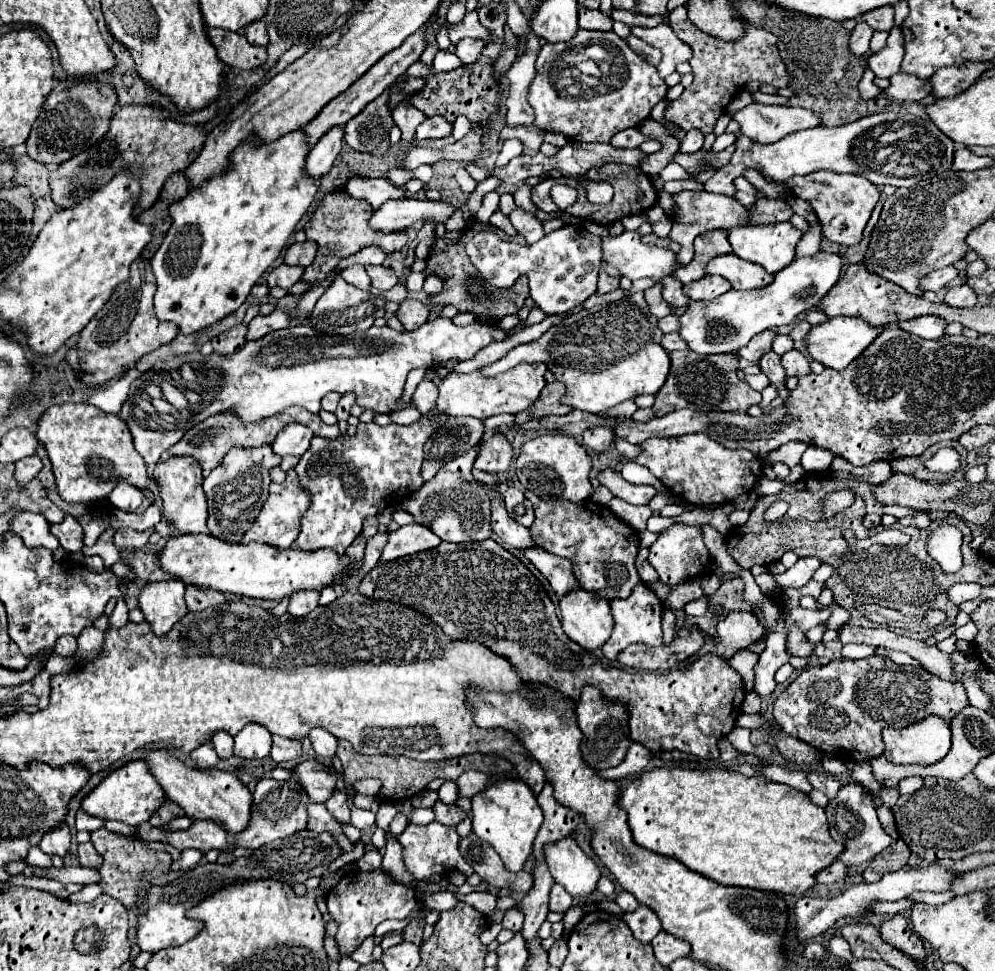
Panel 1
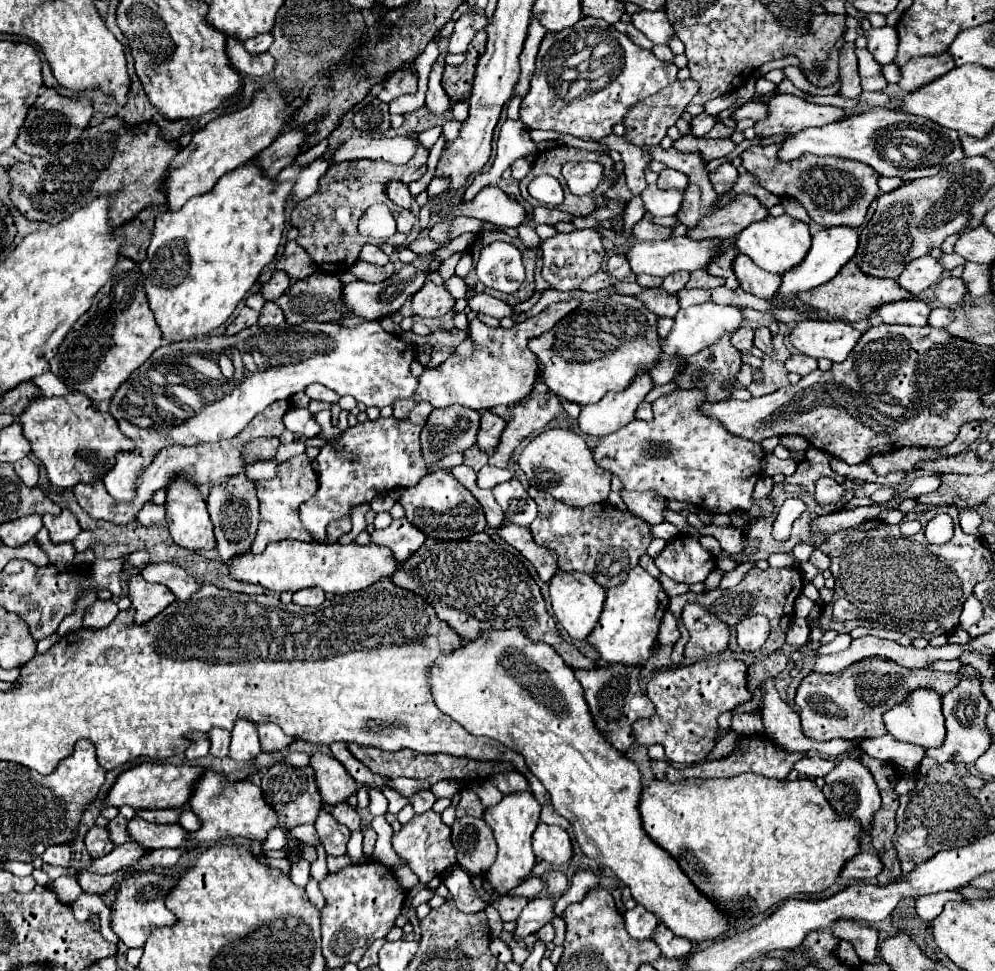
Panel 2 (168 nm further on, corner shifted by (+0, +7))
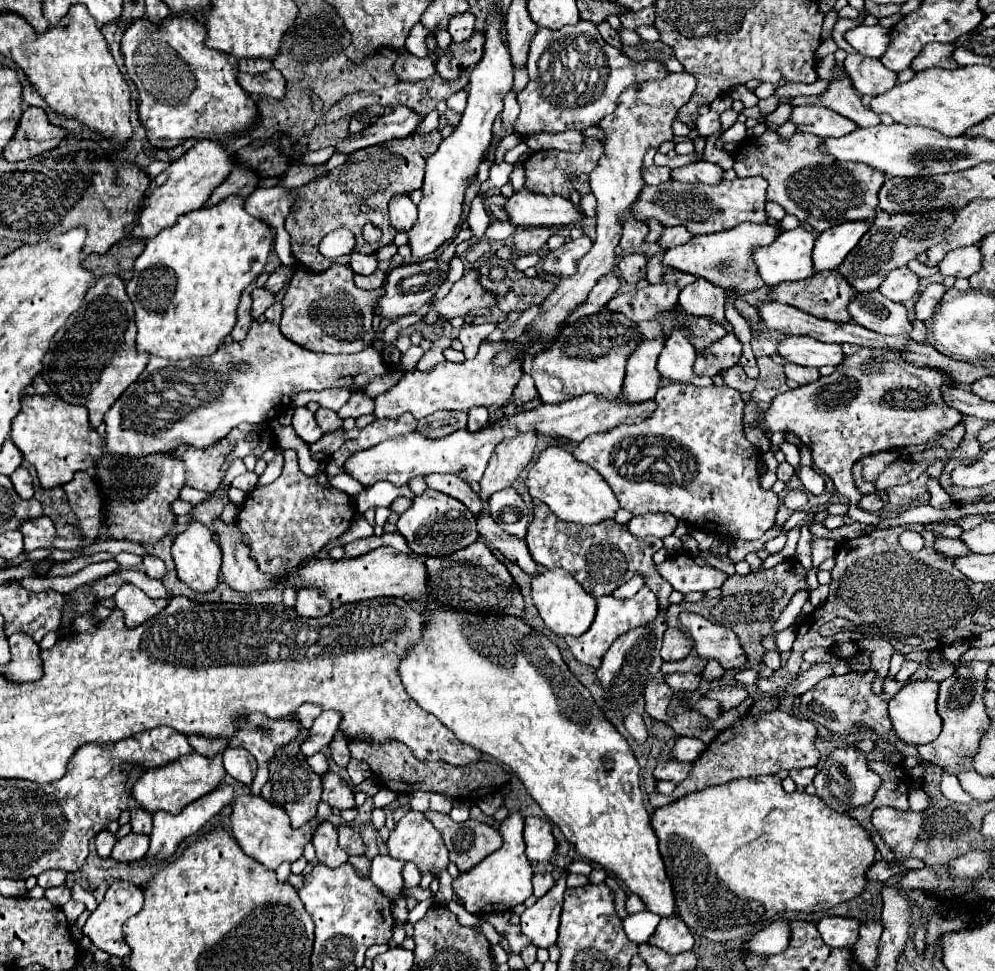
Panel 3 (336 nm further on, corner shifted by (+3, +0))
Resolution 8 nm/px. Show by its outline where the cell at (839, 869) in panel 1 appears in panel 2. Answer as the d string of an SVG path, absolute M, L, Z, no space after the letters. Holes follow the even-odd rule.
M860 852L844 864L840 876L842 878L876 878L878 872L880 872L880 858L876 854Z

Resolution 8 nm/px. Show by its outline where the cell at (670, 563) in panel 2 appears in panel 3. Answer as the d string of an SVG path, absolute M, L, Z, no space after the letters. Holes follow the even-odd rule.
M671 555L659 565L659 575L671 583L675 591L709 591L721 587L727 575L707 563L697 565L691 555Z

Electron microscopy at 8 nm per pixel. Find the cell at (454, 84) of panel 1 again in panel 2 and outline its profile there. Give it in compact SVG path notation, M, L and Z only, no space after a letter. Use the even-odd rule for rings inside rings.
M478 32L470 44L470 50L466 54L464 64L460 64L460 66L446 64L442 84L444 84L444 90L448 92L448 98L452 102L460 102L472 92L472 80L476 74L478 58L484 52L484 42L486 42L486 32Z

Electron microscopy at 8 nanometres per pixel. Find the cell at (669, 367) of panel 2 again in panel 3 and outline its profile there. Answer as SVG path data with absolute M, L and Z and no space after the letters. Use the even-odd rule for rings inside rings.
M727 333L727 337L713 343L713 347L696 350L696 354L694 373L713 377L721 369L729 369L729 367L737 365L739 357L741 357L741 343L733 333Z

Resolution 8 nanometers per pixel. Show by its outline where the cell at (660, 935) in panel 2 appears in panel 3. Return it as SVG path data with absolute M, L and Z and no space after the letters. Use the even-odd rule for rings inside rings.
M673 915L673 917L661 919L661 923L659 923L657 931L651 935L649 943L671 955L679 955L693 947L693 935L687 929L687 925L681 921L681 917Z

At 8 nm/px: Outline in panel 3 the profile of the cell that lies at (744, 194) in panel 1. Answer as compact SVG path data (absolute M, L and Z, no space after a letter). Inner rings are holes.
M695 161L679 169L673 169L673 179L683 181L683 183L715 185L715 183L721 183L721 175L723 175L723 169L709 161Z

